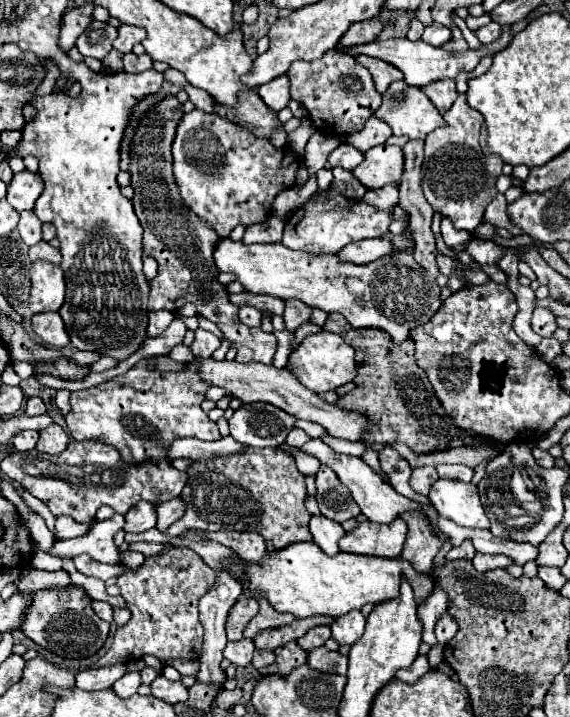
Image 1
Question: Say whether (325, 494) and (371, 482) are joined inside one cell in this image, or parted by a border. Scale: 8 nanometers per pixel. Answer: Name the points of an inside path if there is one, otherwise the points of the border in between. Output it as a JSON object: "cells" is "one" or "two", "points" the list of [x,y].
{"cells":"two","points":[[321,465],[331,467],[336,472],[338,479],[351,491],[352,497],[361,512]]}

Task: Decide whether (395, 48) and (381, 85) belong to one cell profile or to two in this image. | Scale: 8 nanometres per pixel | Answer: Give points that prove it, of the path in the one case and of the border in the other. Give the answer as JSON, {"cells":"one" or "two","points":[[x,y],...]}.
{"cells":"two","points":[[357,58],[360,55],[367,55],[371,58],[381,59],[383,62],[399,69],[403,73],[403,80]]}

